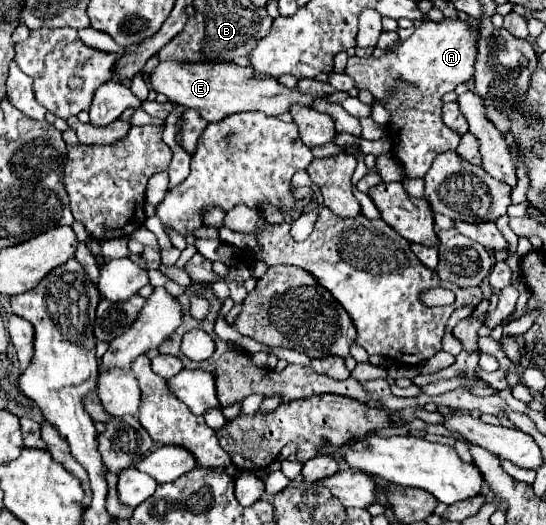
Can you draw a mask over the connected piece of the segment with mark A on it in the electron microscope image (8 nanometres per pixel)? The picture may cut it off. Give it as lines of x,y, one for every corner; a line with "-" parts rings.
461,21
423,23
407,37
395,51
381,57
349,57
345,73
353,79
357,89
367,89
377,103
389,113
389,133
395,141
395,157
401,161
409,179
423,177
433,159
449,149
455,149
461,137
441,123
442,97
457,85
469,81
474,75
479,29
473,29

